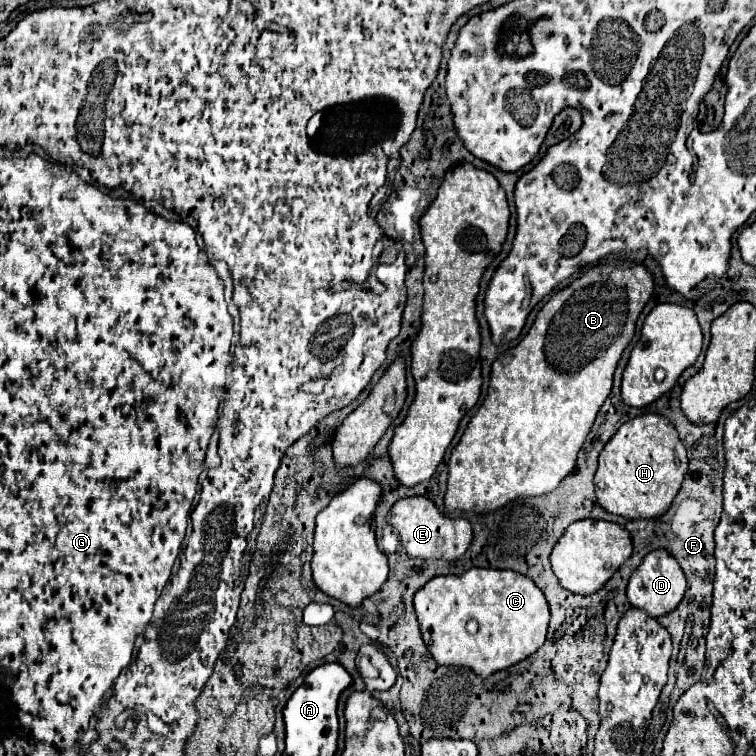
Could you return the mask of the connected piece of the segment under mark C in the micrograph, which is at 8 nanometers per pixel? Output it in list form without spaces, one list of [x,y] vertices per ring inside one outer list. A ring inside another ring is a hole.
[[[472,568],[458,576],[434,576],[416,592],[414,610],[432,658],[446,666],[472,668],[478,676],[490,676],[534,654],[546,640],[550,620],[544,594],[512,570]],[[468,620],[478,622],[476,634],[466,630]]]

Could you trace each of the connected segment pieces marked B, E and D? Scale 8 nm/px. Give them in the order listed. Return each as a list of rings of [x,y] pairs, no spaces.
[[[624,260],[618,264],[596,264],[592,270],[588,270],[586,274],[582,274],[580,278],[576,278],[574,282],[570,282],[564,290],[556,292],[546,304],[544,308],[538,312],[530,332],[524,336],[524,340],[514,346],[508,348],[506,352],[502,352],[496,362],[492,364],[492,376],[490,376],[490,386],[488,386],[488,394],[482,402],[482,406],[478,408],[478,412],[474,414],[474,418],[468,422],[460,442],[456,444],[456,448],[452,450],[452,458],[448,462],[448,492],[444,498],[444,506],[448,512],[460,510],[460,512],[494,512],[496,508],[502,508],[504,504],[508,504],[510,500],[518,498],[518,496],[540,496],[540,494],[548,494],[552,490],[558,488],[560,480],[564,476],[568,476],[572,472],[572,468],[576,466],[576,454],[582,448],[594,420],[596,414],[600,410],[600,406],[604,404],[604,400],[608,398],[610,390],[612,390],[612,378],[618,366],[618,360],[624,352],[624,348],[630,344],[630,340],[634,338],[634,330],[636,330],[636,320],[642,312],[642,308],[646,306],[646,302],[650,300],[654,292],[654,278],[652,274],[646,270],[644,264],[632,262],[632,260]]]
[[[410,496],[402,498],[390,510],[390,524],[400,534],[402,546],[408,556],[438,560],[444,558],[448,562],[458,560],[472,542],[472,526],[466,518],[448,518],[444,516],[436,504],[428,496]]]
[[[664,548],[652,550],[644,556],[642,564],[632,572],[632,576],[628,580],[628,588],[626,588],[626,596],[628,596],[630,604],[634,608],[646,610],[652,618],[660,618],[660,616],[672,612],[680,604],[684,592],[686,592],[684,572],[682,572],[680,564],[676,562],[676,558]]]

